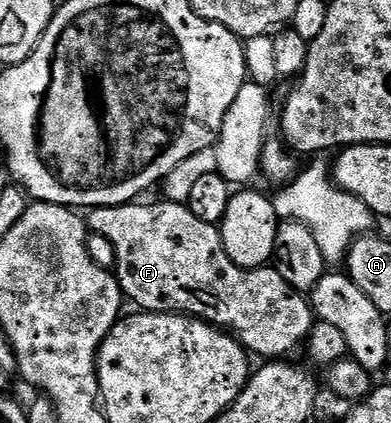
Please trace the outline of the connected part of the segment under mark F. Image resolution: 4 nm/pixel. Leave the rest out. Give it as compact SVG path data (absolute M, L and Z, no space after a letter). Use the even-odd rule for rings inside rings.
M133 201L131 203L123 203L121 207L94 207L86 215L89 232L93 235L101 235L107 241L110 241L110 245L113 246L114 257L116 258L114 274L116 280L120 283L120 289L124 293L125 300L132 302L133 299L140 306L137 308L144 313L179 313L205 320L211 323L213 327L221 328L235 335L240 340L240 344L251 352L253 356L265 355L263 358L268 361L283 360L285 357L291 356L288 355L291 351L296 351L299 347L303 348L305 346L306 340L312 334L314 326L312 304L301 292L296 291L290 285L286 285L282 273L278 273L275 266L239 267L230 257L230 253L226 253L224 242L220 236L220 228L217 224L207 223L198 217L194 217L194 213L190 213L188 206L182 203L170 203L167 201L159 201L160 203L144 202Z

